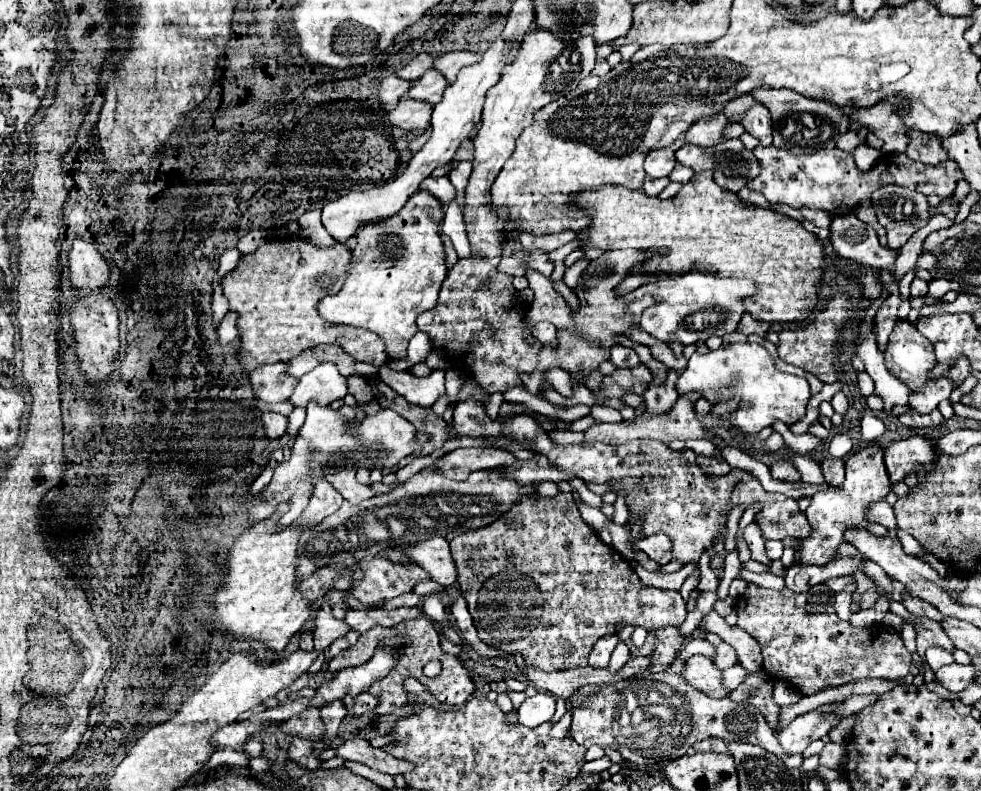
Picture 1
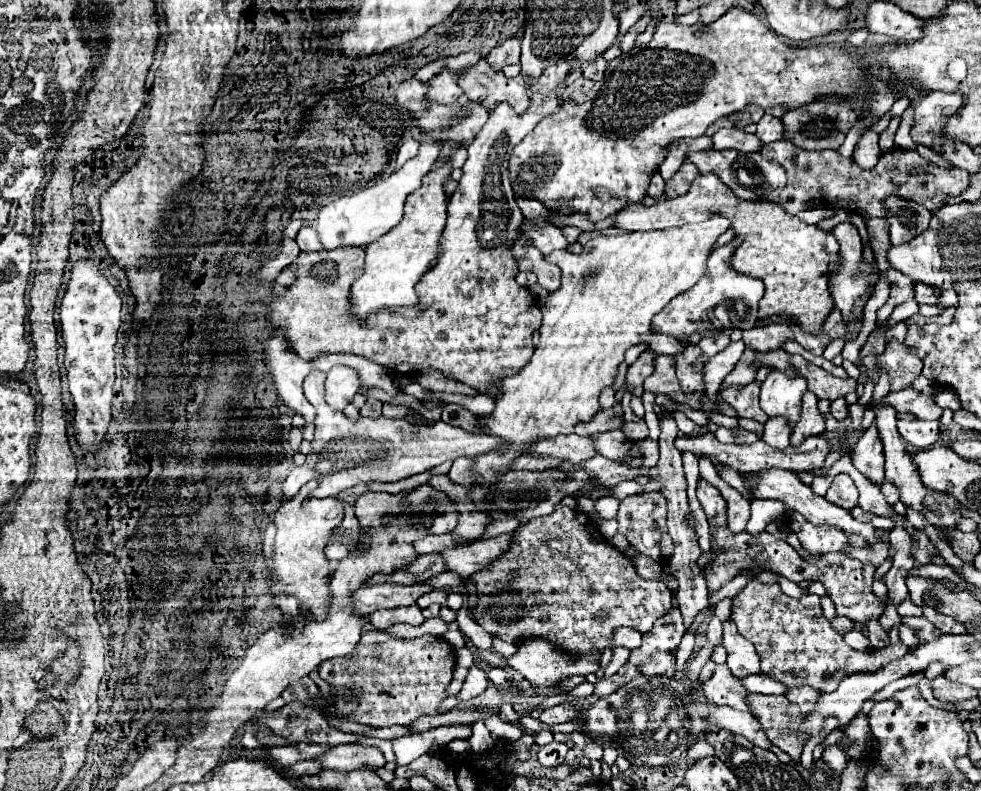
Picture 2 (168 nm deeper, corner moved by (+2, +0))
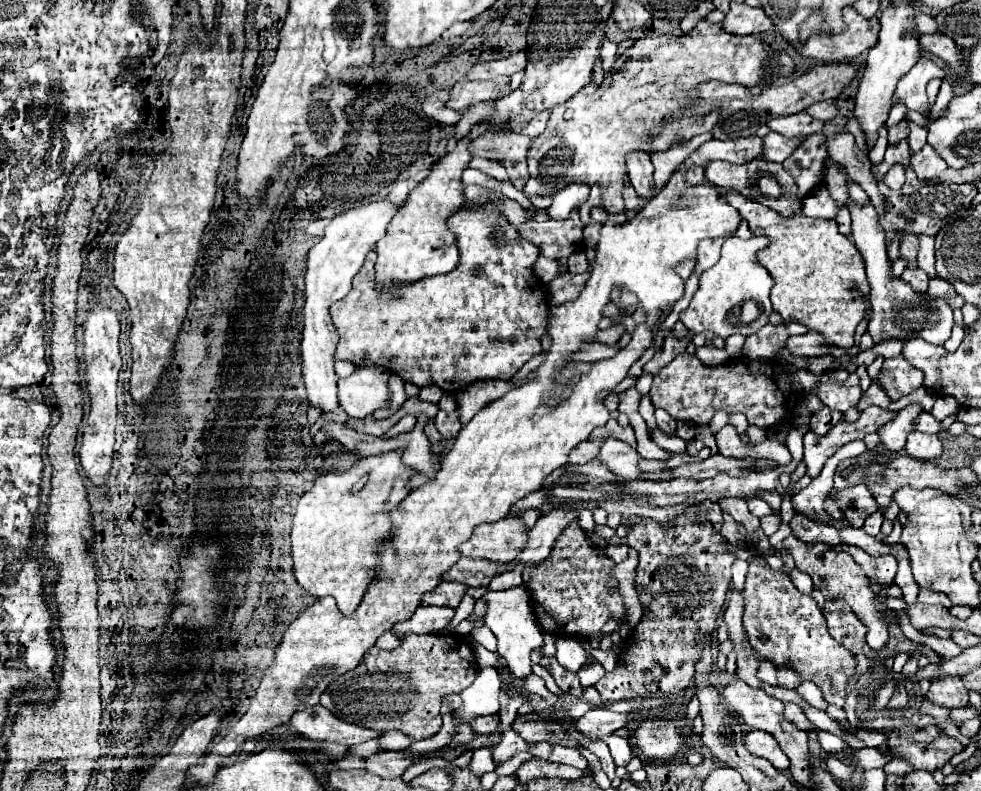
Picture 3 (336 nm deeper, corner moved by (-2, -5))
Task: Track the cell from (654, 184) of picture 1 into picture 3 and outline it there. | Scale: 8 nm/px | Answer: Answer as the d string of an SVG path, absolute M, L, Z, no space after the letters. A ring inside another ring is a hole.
M646 152L630 154L626 158L626 168L628 168L630 182L636 188L638 196L642 196L644 200L652 200L652 194L654 194L654 182L652 182L654 166L652 166L650 154L646 154Z

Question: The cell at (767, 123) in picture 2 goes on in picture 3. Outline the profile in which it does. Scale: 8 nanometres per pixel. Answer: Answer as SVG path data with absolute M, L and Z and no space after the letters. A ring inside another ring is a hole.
M798 112L794 116L786 116L786 118L776 118L772 122L768 122L770 130L794 138L794 136L810 136L810 134L820 134L824 122L812 118L806 112Z

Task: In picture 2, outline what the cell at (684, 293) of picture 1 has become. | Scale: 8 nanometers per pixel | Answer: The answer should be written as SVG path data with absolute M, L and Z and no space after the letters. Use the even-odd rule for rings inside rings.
M734 239L728 245L722 245L710 253L710 257L706 261L706 275L700 277L700 281L692 289L680 293L676 299L672 299L670 305L652 319L652 329L656 333L666 333L672 337L682 337L682 335L690 337L692 333L700 333L700 335L728 333L728 329L716 327L714 319L712 319L714 307L724 301L744 301L748 305L748 309L754 311L754 319L756 319L756 307L764 295L764 283L760 279L736 273L728 267L728 259L730 259L732 251L736 249L736 245L738 245L738 241Z

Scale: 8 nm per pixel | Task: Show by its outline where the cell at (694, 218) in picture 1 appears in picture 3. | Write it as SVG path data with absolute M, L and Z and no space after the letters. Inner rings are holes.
M722 192L736 206L742 220L748 222L754 236L770 238L770 246L758 252L758 262L774 278L772 306L784 322L800 322L820 332L838 348L854 346L856 326L862 322L868 298L868 280L862 270L864 258L856 246L838 232L834 220L814 220L804 214L782 218L760 202L748 200L736 192Z

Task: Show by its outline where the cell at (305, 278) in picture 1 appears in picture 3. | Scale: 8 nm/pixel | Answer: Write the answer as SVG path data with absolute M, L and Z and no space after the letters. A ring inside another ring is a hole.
M490 204L486 208L470 206L456 212L448 220L448 226L458 240L460 264L444 276L428 276L408 286L384 286L384 290L378 290L374 278L376 252L368 252L364 266L354 276L350 294L330 308L334 326L340 334L336 360L350 360L356 366L390 364L390 372L406 382L420 388L434 384L448 394L456 394L478 380L510 380L532 356L542 352L540 338L546 334L550 308L546 286L532 274L532 266L540 254L538 248L520 238L508 224L508 218Z

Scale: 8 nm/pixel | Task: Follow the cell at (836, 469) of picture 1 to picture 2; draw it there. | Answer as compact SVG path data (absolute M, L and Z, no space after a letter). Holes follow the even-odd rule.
M840 473L832 479L832 485L830 485L826 497L830 503L834 503L842 509L848 509L848 511L858 505L858 489L856 489L854 481L844 473Z

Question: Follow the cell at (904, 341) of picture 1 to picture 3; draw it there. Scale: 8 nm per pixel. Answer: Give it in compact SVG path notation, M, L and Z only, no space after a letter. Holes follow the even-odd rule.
M904 356L884 360L878 378L882 388L892 400L900 400L902 396L908 396L910 392L922 386L922 372L912 364L908 364Z

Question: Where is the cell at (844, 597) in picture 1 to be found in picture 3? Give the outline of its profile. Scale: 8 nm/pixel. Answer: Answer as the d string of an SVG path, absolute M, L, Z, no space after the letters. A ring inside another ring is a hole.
M794 568L794 570L790 572L790 580L792 580L792 584L794 584L802 594L810 594L810 592L812 592L812 578L810 578L806 572Z

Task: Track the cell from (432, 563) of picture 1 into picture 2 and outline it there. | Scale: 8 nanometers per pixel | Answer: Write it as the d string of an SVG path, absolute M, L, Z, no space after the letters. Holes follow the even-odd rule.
M510 533L486 541L474 541L464 547L450 547L440 551L440 555L448 571L468 579L472 573L484 569L484 565L488 565L492 559L504 553L510 547L508 541L510 541Z

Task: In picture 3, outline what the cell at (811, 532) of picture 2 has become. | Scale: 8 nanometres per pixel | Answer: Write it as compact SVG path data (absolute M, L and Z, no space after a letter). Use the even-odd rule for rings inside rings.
M842 544L842 546L836 546L834 550L844 550L848 552L860 566L862 570L866 572L866 576L876 582L876 584L886 584L886 586L892 586L894 584L894 576L896 576L896 558L892 554L888 556L870 556L866 554L864 550L856 548L856 546L848 546L848 544Z

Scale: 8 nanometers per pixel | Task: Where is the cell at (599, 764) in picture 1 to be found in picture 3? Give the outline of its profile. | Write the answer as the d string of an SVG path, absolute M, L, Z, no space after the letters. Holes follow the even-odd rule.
M610 734L610 736L604 738L604 742L608 744L610 754L612 754L616 766L626 766L632 760L634 754L632 754L632 748L630 748L630 744L628 744L626 738L620 738L620 736Z

